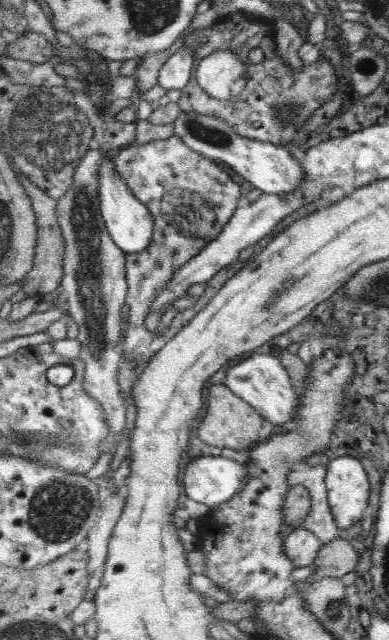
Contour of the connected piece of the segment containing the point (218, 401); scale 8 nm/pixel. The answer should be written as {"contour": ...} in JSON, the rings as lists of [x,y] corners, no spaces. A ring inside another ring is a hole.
{"contour":[[[214,384],[208,390],[208,407],[206,416],[198,428],[198,438],[210,446],[225,450],[247,450],[258,445],[258,432],[262,428],[263,418],[239,396],[236,396],[226,385]]]}

